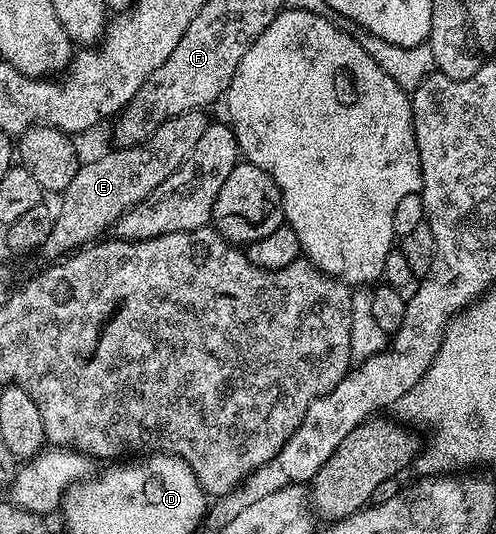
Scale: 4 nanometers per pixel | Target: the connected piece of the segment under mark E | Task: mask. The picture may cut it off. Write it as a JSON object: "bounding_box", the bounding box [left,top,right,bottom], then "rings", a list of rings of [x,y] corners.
{"bounding_box":[41,110,209,258],"rings":[[[203,110],[177,114],[177,118],[169,118],[169,122],[161,122],[161,126],[157,126],[157,130],[153,130],[153,134],[149,134],[149,138],[145,138],[140,144],[134,144],[128,148],[119,146],[114,149],[116,152],[107,152],[104,156],[89,161],[88,164],[87,161],[80,163],[77,174],[73,174],[73,182],[69,182],[69,186],[61,194],[60,200],[63,201],[59,204],[59,212],[57,208],[57,215],[51,221],[49,238],[45,238],[41,249],[42,255],[55,256],[51,258],[62,257],[64,254],[86,248],[105,234],[102,232],[107,231],[108,233],[114,229],[121,214],[137,206],[141,198],[153,194],[153,190],[157,190],[157,186],[161,186],[161,182],[165,182],[169,174],[176,172],[181,162],[189,158],[189,154],[193,154],[193,146],[197,146],[201,134],[205,134],[207,129],[209,123],[207,114]]]}

